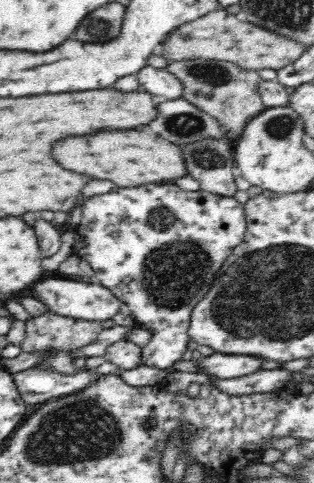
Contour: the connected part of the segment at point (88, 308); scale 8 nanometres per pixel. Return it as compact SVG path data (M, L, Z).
M61 276L38 281L30 294L31 297L40 299L46 305L46 310L63 317L76 320L103 321L111 319L120 310L123 304L114 294L104 286L84 284L78 278L63 278Z

